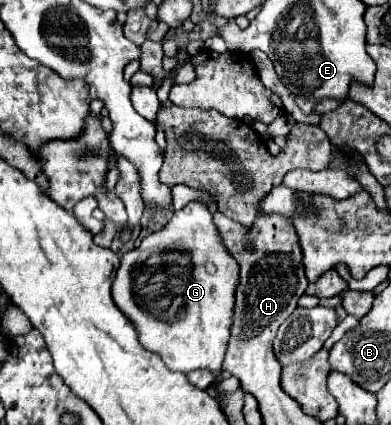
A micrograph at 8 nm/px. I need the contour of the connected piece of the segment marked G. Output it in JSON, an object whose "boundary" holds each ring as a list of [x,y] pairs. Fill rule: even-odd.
{"boundary":[[[192,201],[184,209],[174,211],[174,217],[160,231],[144,237],[140,247],[122,255],[112,281],[112,297],[118,309],[136,325],[140,343],[148,351],[158,353],[170,371],[210,369],[218,373],[214,385],[206,391],[222,407],[224,393],[216,391],[216,385],[222,381],[220,373],[230,339],[236,287],[238,261],[224,247],[206,205]],[[170,249],[178,253],[166,253]],[[174,255],[180,257],[178,265]],[[164,301],[168,303],[166,307],[162,307]]]}

